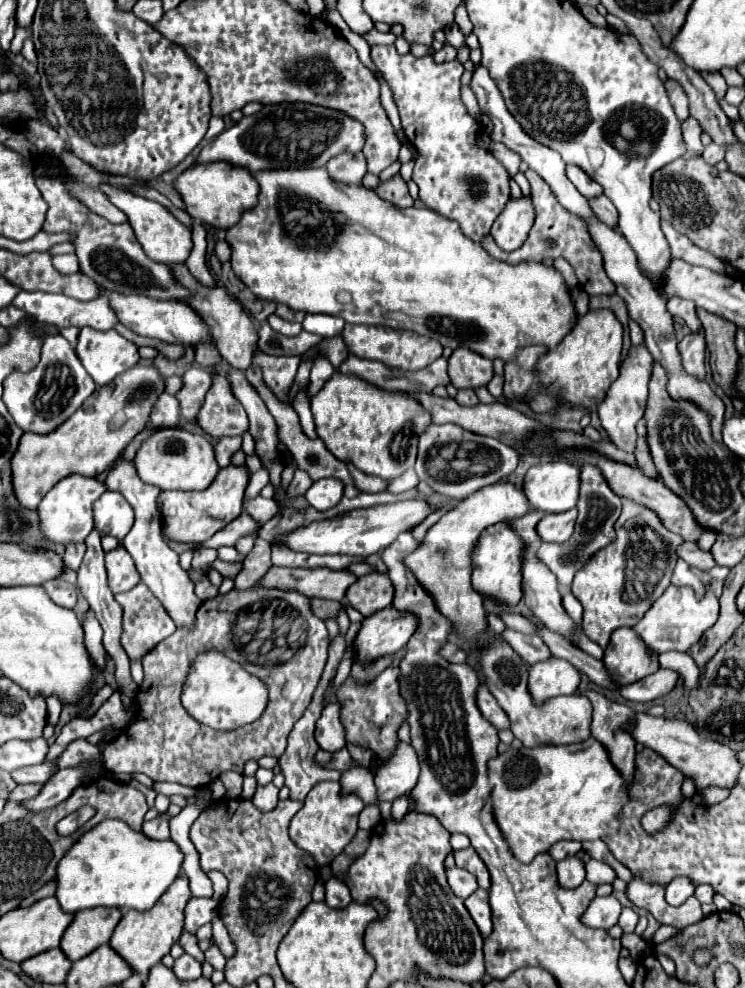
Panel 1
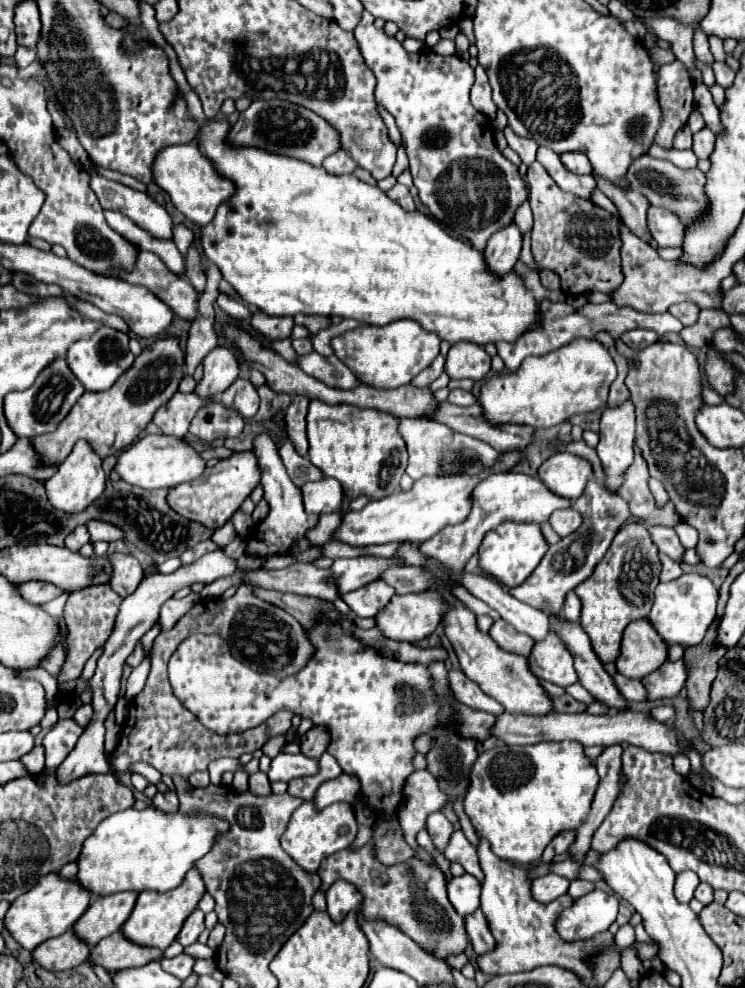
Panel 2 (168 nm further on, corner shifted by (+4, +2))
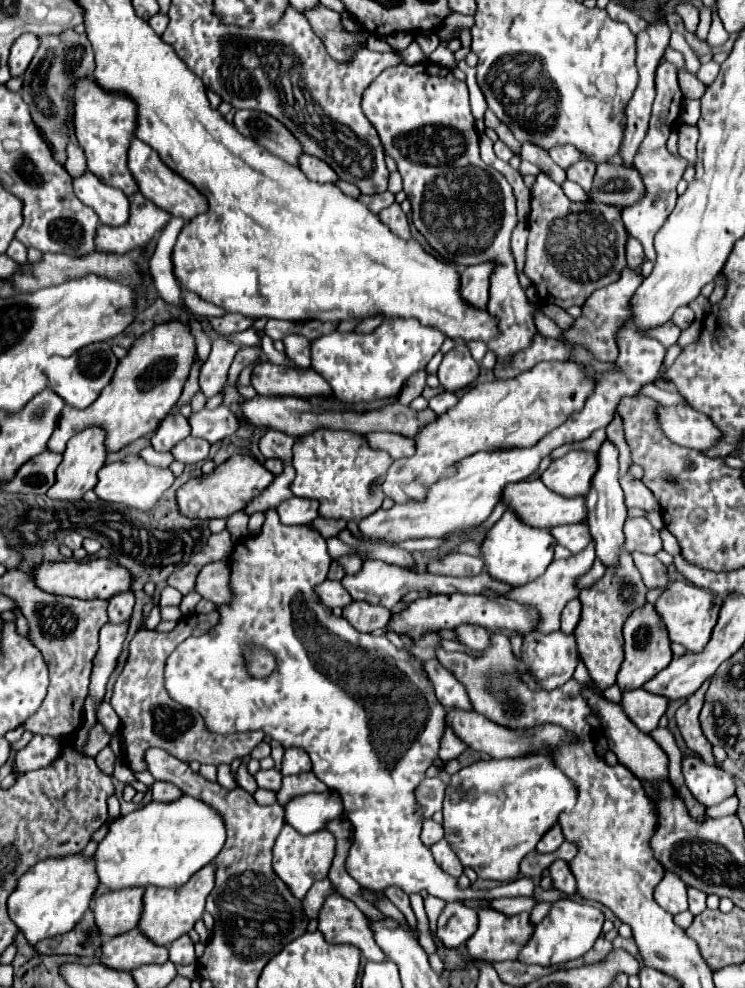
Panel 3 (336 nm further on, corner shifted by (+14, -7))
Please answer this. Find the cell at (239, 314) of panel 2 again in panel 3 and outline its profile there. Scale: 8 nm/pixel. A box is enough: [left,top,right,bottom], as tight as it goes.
[232,328,261,347]

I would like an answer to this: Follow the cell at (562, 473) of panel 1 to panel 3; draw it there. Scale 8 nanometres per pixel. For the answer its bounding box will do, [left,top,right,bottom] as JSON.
[540,450,594,496]

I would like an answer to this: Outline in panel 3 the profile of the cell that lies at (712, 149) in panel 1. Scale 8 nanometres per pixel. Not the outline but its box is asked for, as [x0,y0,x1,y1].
[678,126,698,164]

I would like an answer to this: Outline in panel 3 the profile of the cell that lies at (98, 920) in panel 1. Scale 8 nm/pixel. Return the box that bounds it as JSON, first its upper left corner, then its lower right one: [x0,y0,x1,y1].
[94,890,144,938]

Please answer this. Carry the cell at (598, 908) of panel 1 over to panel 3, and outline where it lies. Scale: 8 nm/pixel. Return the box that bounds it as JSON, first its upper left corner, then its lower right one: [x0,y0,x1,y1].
[518,898,604,966]

